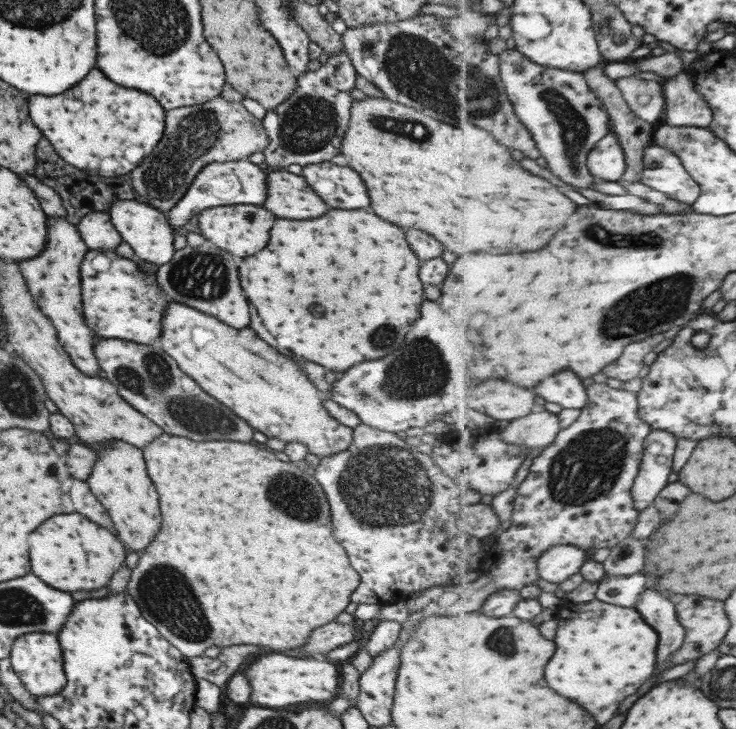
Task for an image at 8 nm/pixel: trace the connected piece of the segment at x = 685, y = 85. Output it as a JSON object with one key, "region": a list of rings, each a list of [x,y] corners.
{"region":[[[684,72],[675,77],[669,77],[664,81],[666,101],[666,116],[663,124],[672,126],[709,126],[714,122],[715,110],[706,101],[705,96],[697,91],[697,84],[691,72]]]}

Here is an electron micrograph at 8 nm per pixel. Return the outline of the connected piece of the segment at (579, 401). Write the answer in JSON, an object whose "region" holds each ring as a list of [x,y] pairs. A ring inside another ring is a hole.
{"region":[[[562,372],[550,376],[546,384],[540,384],[538,394],[546,401],[555,402],[563,408],[583,409],[590,404],[587,388],[576,372]]]}

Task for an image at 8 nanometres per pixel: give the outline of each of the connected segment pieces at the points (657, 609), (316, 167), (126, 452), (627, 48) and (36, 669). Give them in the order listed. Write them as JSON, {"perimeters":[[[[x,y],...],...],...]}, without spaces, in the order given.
{"perimeters":[[[[646,590],[637,608],[660,633],[660,662],[670,660],[687,639],[687,628],[680,622],[677,604],[656,590]]],[[[330,161],[307,164],[302,176],[310,188],[332,208],[354,210],[370,206],[368,190],[362,178],[348,166],[336,166]]],[[[116,440],[95,447],[97,457],[91,475],[85,480],[93,495],[103,504],[114,523],[112,532],[124,542],[126,548],[140,552],[152,542],[152,538],[160,530],[160,510],[158,510],[158,494],[154,484],[150,482],[143,450]]],[[[616,4],[593,11],[595,29],[600,39],[600,50],[607,63],[630,61],[630,54],[644,45],[634,34],[635,25],[628,20],[623,10]]],[[[29,632],[19,636],[13,642],[9,659],[12,668],[34,697],[38,695],[55,695],[66,684],[67,678],[63,669],[63,652],[57,639],[57,633]]]]}

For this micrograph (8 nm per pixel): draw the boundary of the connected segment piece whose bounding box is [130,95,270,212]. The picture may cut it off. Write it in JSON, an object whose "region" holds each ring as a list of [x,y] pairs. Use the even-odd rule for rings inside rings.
{"region":[[[218,95],[204,104],[175,108],[165,112],[166,132],[164,132],[164,138],[154,148],[154,152],[134,172],[130,172],[132,188],[144,198],[144,202],[152,204],[154,208],[162,210],[162,212],[169,211],[184,196],[184,192],[192,184],[194,176],[207,164],[248,159],[248,156],[254,152],[263,152],[270,142],[263,122],[259,118],[248,112],[242,103],[228,101],[222,95]]]}

